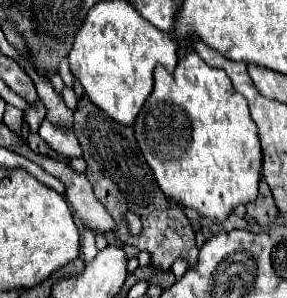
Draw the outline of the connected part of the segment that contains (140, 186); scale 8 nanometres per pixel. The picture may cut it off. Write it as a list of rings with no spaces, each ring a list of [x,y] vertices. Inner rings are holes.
[[[75,80],[73,90],[77,94],[77,108],[75,108],[75,136],[81,140],[83,148],[83,158],[87,160],[87,172],[85,176],[93,184],[95,198],[105,206],[105,210],[115,218],[119,224],[117,228],[117,238],[123,240],[125,244],[133,244],[139,250],[147,250],[151,254],[151,264],[169,270],[171,264],[175,262],[177,256],[183,256],[189,266],[195,264],[197,260],[197,242],[195,242],[195,232],[185,218],[181,206],[167,198],[163,190],[159,188],[153,172],[149,170],[149,164],[145,162],[133,128],[117,124],[111,116],[105,116],[87,96],[81,84]],[[125,212],[133,212],[141,218],[143,230],[139,236],[133,236],[129,232],[129,226],[125,222]]]

